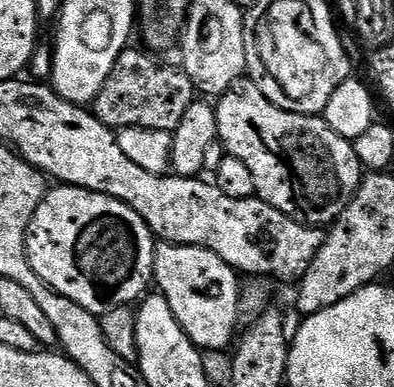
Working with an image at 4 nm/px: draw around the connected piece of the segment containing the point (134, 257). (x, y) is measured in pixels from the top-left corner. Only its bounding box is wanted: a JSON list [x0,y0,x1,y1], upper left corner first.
[26,184,155,316]

